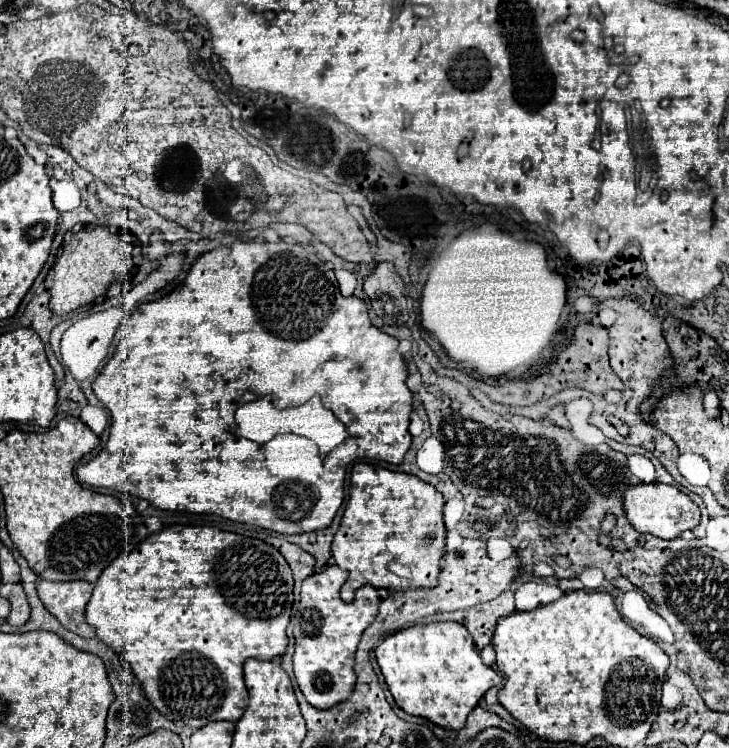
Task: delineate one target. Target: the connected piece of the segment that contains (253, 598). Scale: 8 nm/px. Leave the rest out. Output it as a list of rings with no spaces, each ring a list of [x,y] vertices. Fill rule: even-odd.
[[[172,524],[166,526],[164,530],[150,534],[144,542],[140,542],[132,552],[120,554],[114,562],[110,562],[100,578],[94,584],[94,592],[90,598],[90,604],[86,606],[86,622],[96,628],[98,638],[120,652],[128,664],[132,666],[134,676],[142,682],[142,688],[146,692],[146,698],[170,720],[182,720],[186,726],[198,730],[208,722],[214,720],[232,720],[238,722],[246,704],[248,704],[248,690],[244,686],[244,674],[242,666],[246,658],[258,658],[258,660],[272,660],[274,656],[280,656],[286,652],[288,646],[288,636],[286,636],[286,626],[290,620],[290,610],[292,610],[292,572],[286,560],[282,560],[280,552],[258,540],[258,538],[246,538],[234,532],[224,532],[220,528],[206,528],[206,526],[184,526],[184,524]]]

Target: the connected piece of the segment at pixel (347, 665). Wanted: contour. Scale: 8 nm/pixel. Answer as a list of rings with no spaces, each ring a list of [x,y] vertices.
[[[328,564],[324,570],[310,574],[302,582],[300,602],[292,614],[294,624],[294,676],[306,700],[316,708],[332,708],[338,700],[346,700],[354,688],[354,652],[362,632],[378,614],[380,596],[374,586],[362,586],[356,590],[352,602],[340,598],[340,586],[346,582],[346,570],[336,564]]]

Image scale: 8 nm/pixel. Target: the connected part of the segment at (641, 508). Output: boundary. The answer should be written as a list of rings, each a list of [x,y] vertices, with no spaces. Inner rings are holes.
[[[638,484],[624,494],[624,508],[630,524],[642,532],[664,540],[674,540],[686,530],[694,530],[700,524],[700,508],[676,486],[668,484]]]

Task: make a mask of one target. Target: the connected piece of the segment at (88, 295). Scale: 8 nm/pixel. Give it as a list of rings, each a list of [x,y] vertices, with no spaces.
[[[90,226],[90,228],[82,228],[78,232],[72,234],[70,242],[66,242],[62,246],[62,254],[54,264],[54,280],[50,286],[50,310],[54,314],[68,314],[72,310],[76,310],[78,306],[90,304],[94,302],[98,296],[104,296],[108,292],[108,288],[113,282],[124,282],[130,276],[135,265],[133,262],[133,244],[124,242],[118,234],[110,232],[106,226]]]

